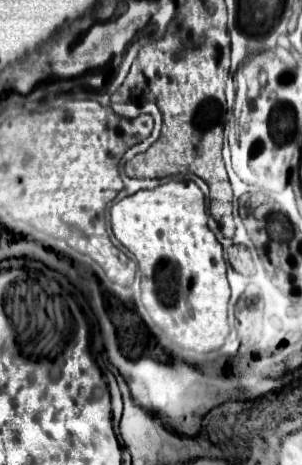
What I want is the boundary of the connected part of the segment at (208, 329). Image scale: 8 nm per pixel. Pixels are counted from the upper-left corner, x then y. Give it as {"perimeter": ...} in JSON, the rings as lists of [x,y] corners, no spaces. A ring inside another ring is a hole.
{"perimeter":[[[169,181],[155,189],[137,191],[111,207],[111,229],[115,239],[129,249],[143,275],[143,305],[149,311],[155,325],[179,347],[197,353],[217,351],[227,333],[227,303],[231,297],[227,283],[227,263],[223,259],[223,247],[207,227],[205,199],[201,189],[193,181]]]}

